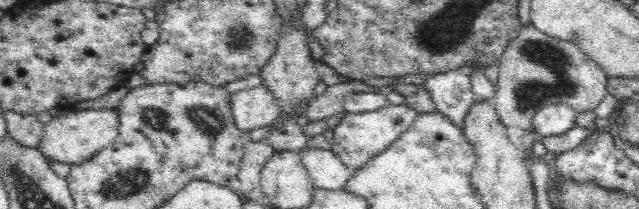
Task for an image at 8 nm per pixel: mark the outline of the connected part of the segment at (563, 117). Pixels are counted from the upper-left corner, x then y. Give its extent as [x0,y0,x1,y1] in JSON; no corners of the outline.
[532,104,577,138]

